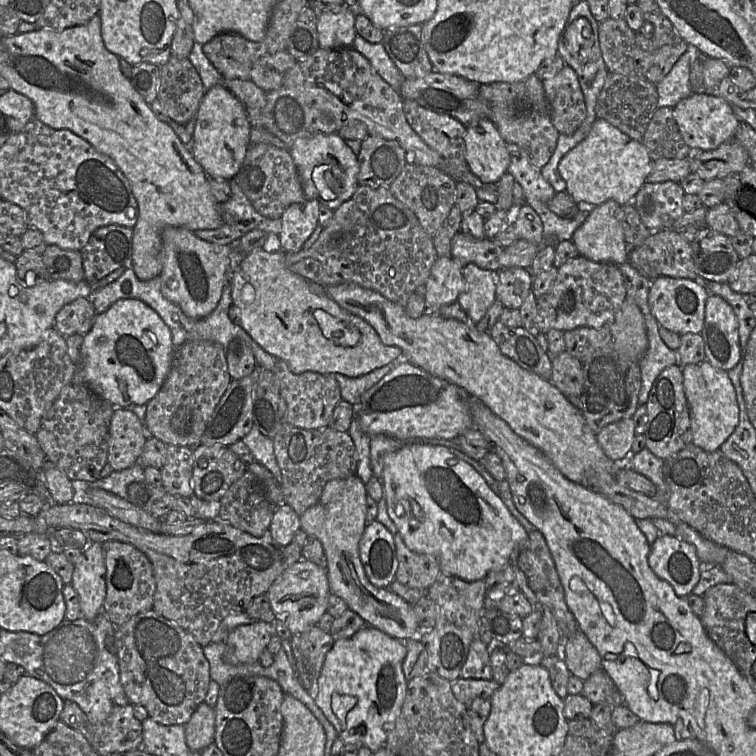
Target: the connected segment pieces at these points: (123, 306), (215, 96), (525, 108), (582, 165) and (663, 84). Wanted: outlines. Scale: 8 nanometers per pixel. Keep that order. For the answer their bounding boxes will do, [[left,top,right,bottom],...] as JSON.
[[79,299,175,408],[189,85,251,181],[479,75,560,168],[558,119,653,206],[656,45,699,108]]

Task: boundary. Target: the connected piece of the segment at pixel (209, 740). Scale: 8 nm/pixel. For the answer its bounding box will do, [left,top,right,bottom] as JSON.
[185,703,215,752]

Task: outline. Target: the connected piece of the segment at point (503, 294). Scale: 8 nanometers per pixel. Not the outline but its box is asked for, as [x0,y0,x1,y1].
[496,267,532,309]

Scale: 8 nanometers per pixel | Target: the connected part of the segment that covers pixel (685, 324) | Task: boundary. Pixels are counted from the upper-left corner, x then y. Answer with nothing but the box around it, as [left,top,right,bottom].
[648,276,710,334]

